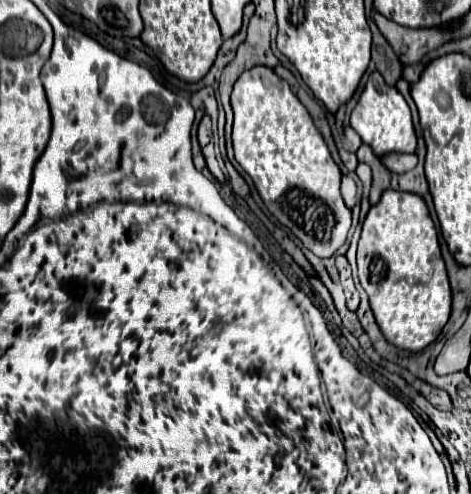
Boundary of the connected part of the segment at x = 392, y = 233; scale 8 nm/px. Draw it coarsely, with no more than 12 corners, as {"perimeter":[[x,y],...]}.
{"perimeter":[[386,190],[358,280],[390,344],[420,352],[450,316],[420,196]]}

